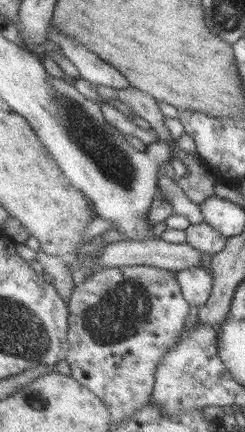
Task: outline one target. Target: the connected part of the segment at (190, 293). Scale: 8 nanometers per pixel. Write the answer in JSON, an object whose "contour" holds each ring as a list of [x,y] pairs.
{"contour":[[[203,266],[186,269],[176,274],[184,299],[192,308],[203,306],[210,297],[213,288],[213,275]]]}

